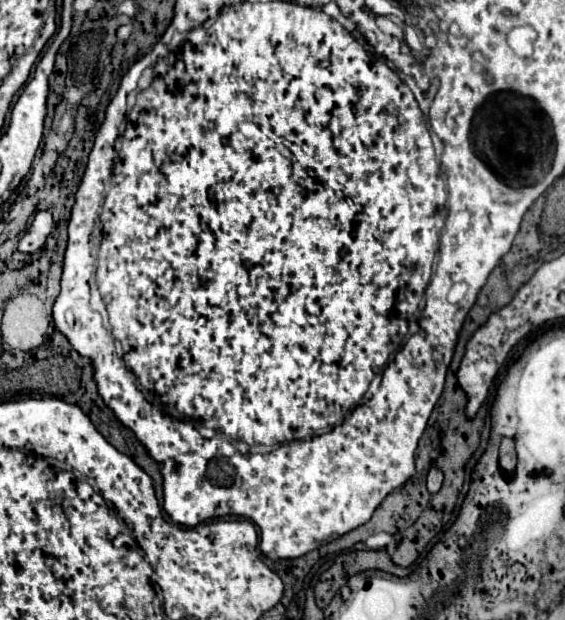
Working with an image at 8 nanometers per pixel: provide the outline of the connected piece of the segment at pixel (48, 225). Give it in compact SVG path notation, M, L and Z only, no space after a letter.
M36 211L32 225L28 227L28 231L22 235L22 239L18 241L18 249L22 253L32 253L36 249L40 249L46 241L46 237L52 231L52 215L50 211Z

